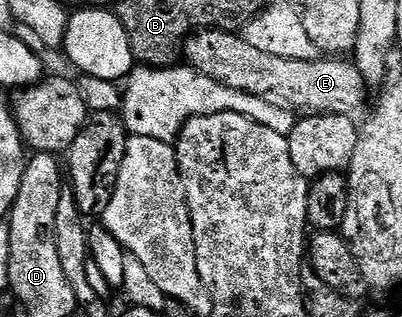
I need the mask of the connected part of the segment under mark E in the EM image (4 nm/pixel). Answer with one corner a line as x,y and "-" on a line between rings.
202,27
199,29
193,29
189,35
184,36
182,40
182,59
187,66
191,67
198,74
202,75
205,80
211,81
213,84
220,84
223,87
229,87
234,90
241,90
244,94
252,94
254,97
261,98
262,101
266,101
269,105
274,105
275,108
285,110
286,113
293,117
307,117
310,115
346,115
349,117
355,116
356,110
364,103
364,90
366,90
366,84
364,78
360,76
356,69
355,62
345,60
340,57
317,57
314,59
291,59
290,57
274,57
271,53
262,53
262,49
256,48
254,45
250,45
250,41
246,41
243,34
233,33
231,31
220,31
217,27

